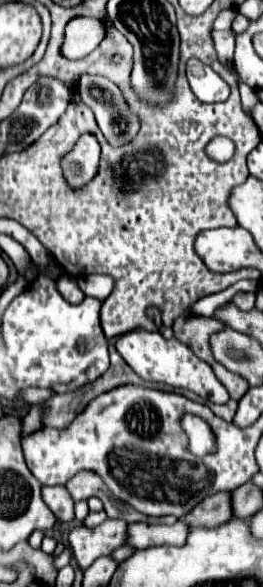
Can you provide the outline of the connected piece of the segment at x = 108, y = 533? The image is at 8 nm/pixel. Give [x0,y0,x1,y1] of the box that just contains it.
[68,519,128,571]

